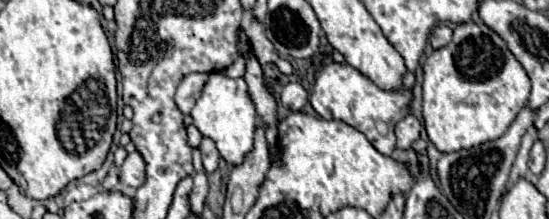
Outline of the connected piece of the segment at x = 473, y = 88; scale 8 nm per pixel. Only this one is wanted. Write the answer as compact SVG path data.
M480 22L454 28L452 42L434 50L424 66L424 126L440 152L456 152L496 140L530 98L530 82L506 42Z

